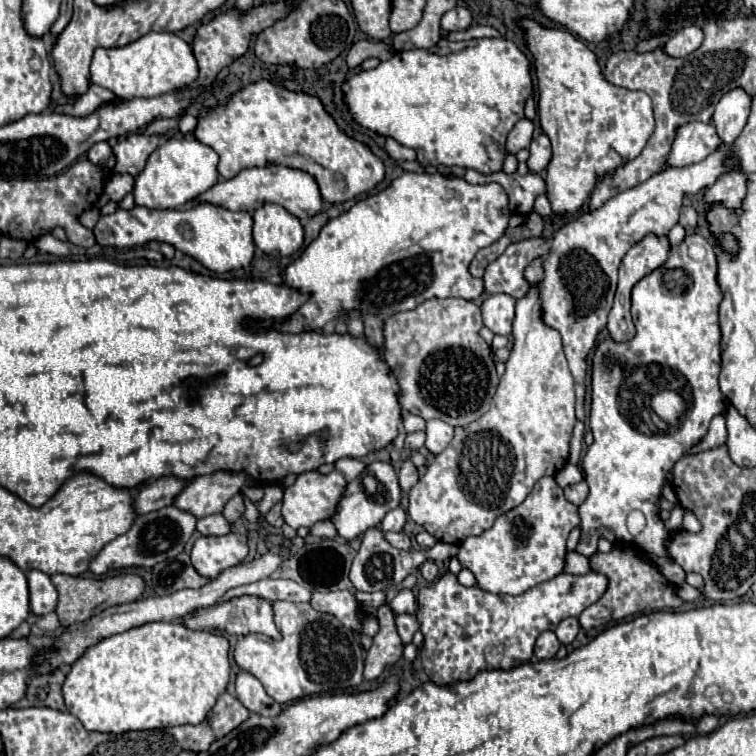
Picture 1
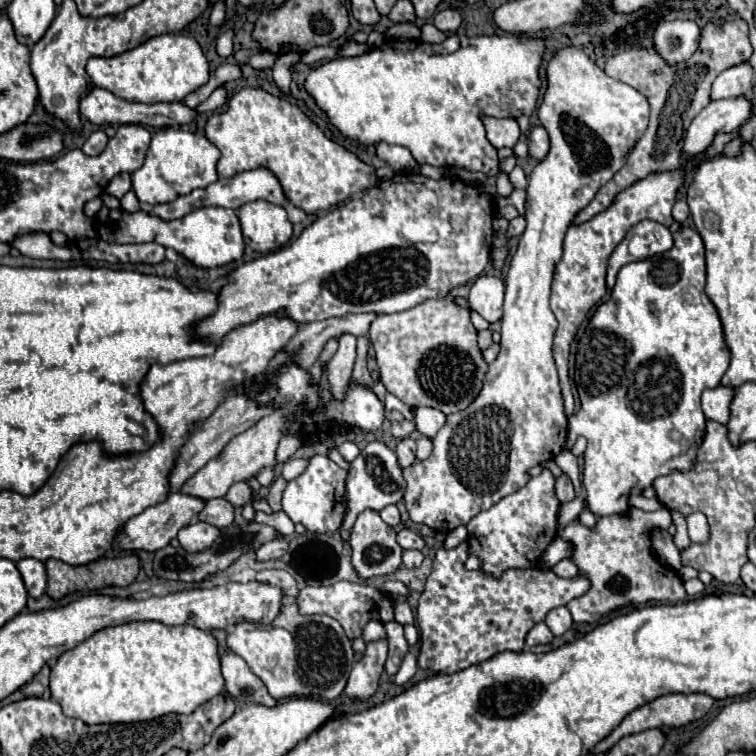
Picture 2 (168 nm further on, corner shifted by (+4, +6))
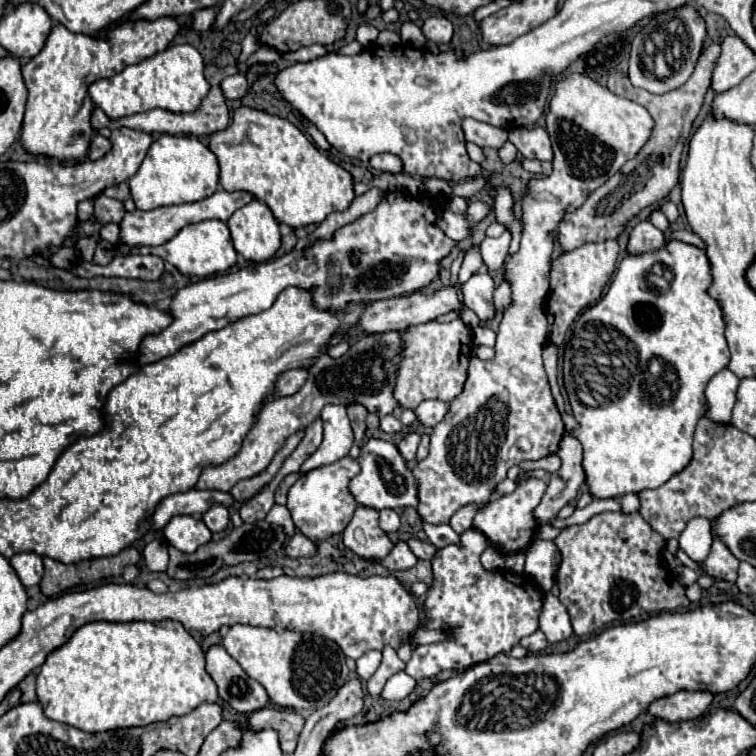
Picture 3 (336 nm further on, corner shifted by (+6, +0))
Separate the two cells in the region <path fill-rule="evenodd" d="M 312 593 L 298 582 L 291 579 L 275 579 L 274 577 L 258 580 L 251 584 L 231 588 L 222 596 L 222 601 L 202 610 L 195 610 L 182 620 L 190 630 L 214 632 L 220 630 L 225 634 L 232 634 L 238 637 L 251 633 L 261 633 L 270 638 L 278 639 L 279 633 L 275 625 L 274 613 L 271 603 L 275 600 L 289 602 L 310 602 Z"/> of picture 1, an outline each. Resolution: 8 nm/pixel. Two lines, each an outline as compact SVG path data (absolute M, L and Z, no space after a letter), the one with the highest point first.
M274 577L258 580L251 584L231 588L222 596L222 602L228 602L241 596L255 596L273 602L275 600L289 602L310 602L312 593L298 582L291 579L275 579Z
M241 596L228 600L228 602L220 601L220 603L210 606L210 608L195 610L192 614L188 614L182 622L190 630L214 633L215 630L220 630L220 632L225 632L225 634L232 634L238 637L251 633L261 633L270 638L278 639L279 633L273 620L274 613L271 603L268 600L255 596Z

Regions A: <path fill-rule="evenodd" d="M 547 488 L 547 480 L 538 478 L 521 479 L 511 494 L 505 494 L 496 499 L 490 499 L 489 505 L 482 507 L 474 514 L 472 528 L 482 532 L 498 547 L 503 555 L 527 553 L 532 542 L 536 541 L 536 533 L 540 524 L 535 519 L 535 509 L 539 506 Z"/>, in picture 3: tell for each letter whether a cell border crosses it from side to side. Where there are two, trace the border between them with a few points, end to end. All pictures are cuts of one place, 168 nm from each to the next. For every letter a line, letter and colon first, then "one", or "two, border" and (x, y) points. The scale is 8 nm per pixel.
A: one

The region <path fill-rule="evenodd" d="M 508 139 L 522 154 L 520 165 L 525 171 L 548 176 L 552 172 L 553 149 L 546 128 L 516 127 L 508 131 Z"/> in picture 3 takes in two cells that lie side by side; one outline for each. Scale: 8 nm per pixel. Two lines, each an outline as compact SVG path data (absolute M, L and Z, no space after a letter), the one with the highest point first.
M536 126L516 127L508 131L508 139L517 146L522 157L552 161L553 149L546 128Z
M522 157L520 165L522 165L527 172L540 174L542 176L548 176L548 174L552 172L552 161L541 161Z

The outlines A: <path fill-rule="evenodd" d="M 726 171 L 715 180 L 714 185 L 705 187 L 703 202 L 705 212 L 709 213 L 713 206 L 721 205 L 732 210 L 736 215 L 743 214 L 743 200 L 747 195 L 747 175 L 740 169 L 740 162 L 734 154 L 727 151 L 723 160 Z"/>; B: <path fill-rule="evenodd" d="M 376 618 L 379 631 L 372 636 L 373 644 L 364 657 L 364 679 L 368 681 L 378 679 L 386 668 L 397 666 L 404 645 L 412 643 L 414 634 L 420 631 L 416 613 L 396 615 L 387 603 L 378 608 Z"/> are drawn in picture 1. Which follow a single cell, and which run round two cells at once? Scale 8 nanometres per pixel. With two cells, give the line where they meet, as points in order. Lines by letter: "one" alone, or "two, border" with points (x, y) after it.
A: one
B: two, border (396, 615), (394, 618), (395, 629), (404, 644)

